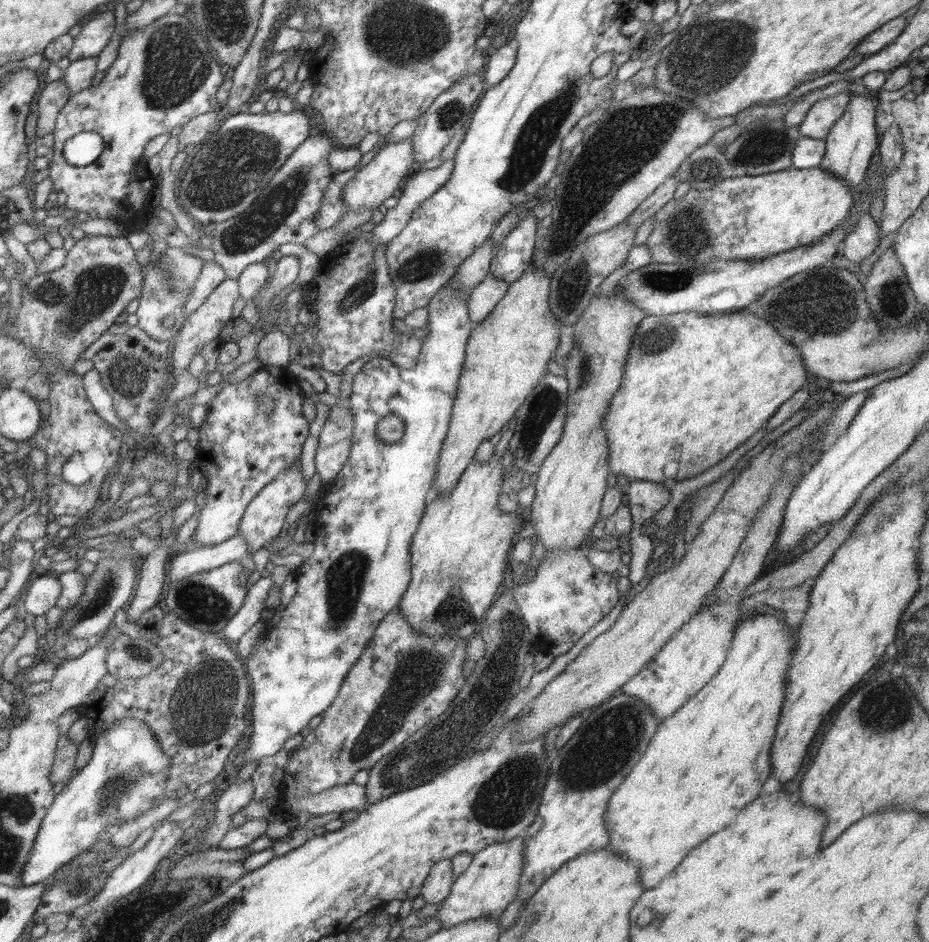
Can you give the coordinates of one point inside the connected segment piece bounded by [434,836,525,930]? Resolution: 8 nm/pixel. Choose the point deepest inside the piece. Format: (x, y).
(489, 883)

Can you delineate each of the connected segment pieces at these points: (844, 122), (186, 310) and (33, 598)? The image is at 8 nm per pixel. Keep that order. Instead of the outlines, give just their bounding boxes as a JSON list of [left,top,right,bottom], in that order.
[[818,93,877,191],[183,261,225,318],[23,573,61,616]]

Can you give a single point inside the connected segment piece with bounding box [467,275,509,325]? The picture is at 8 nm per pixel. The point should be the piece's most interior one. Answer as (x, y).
(482, 299)

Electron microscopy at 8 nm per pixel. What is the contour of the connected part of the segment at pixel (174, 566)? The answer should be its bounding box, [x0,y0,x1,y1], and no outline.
[166,534,247,586]

